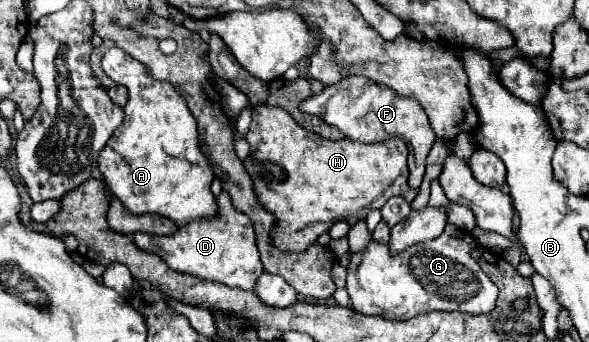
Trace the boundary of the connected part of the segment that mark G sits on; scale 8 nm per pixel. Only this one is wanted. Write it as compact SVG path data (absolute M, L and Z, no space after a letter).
M446 224L444 232L424 244L410 246L404 250L404 254L390 256L388 248L384 244L368 244L362 254L352 254L352 262L348 268L346 288L350 294L352 308L360 314L372 314L382 316L386 320L410 320L418 314L426 314L432 310L444 310L444 312L468 312L468 314L488 314L494 310L498 290L494 282L482 272L478 260L472 258L472 250L478 248L478 242L472 234Z

